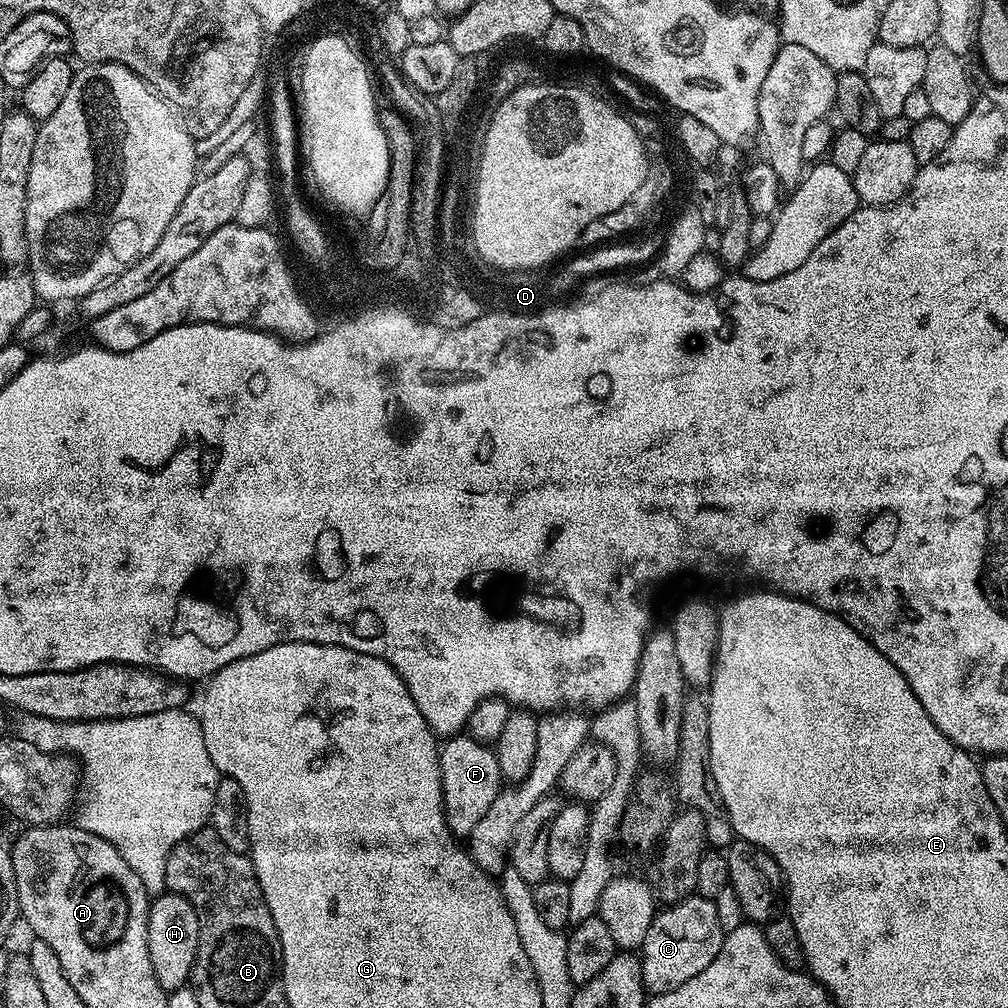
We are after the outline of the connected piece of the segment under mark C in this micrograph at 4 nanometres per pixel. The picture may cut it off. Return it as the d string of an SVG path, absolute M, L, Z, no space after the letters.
M688 895L684 900L657 911L644 943L638 949L645 993L669 992L682 986L682 982L690 982L690 978L694 978L694 974L698 974L698 970L706 970L706 966L710 966L710 962L714 962L714 954L718 954L725 935L722 926L718 926L718 910L715 900L707 900L702 895Z

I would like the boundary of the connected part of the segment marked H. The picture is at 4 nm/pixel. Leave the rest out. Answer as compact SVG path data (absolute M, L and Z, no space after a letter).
M165 891L148 906L148 949L154 978L165 994L185 987L192 979L192 967L198 950L198 914L186 898Z

